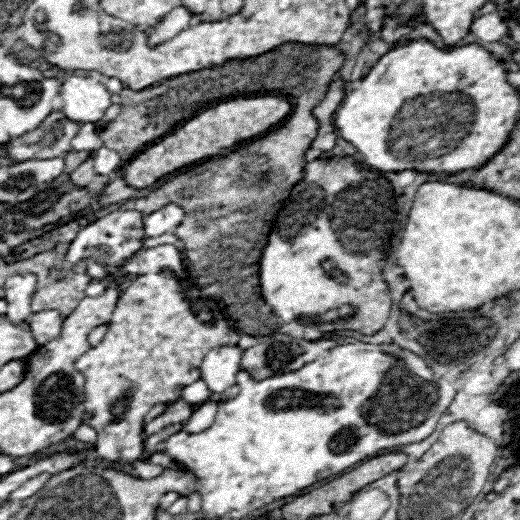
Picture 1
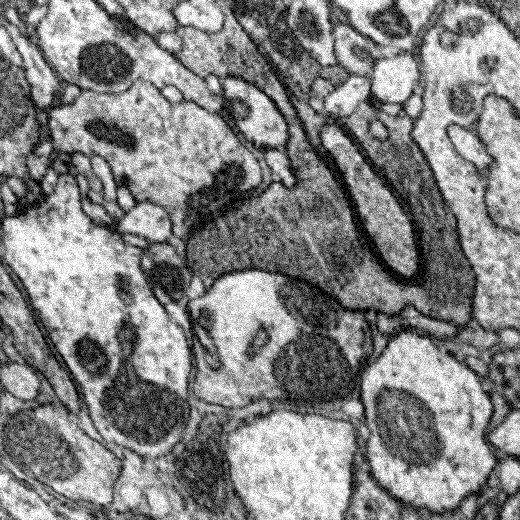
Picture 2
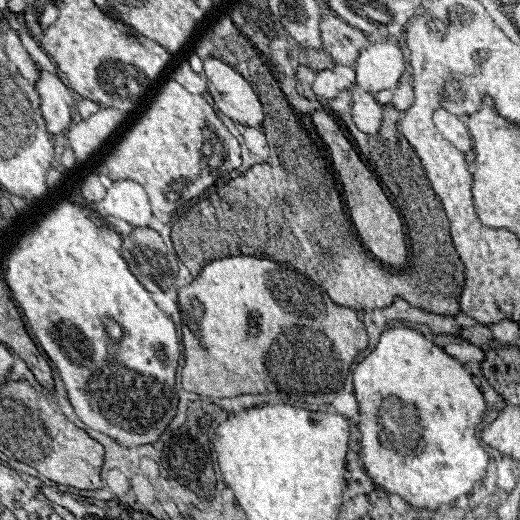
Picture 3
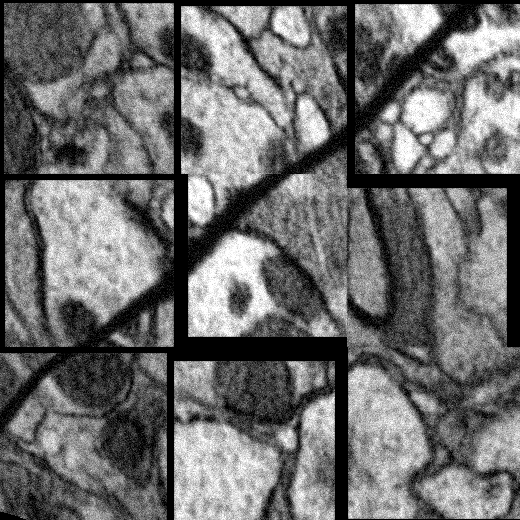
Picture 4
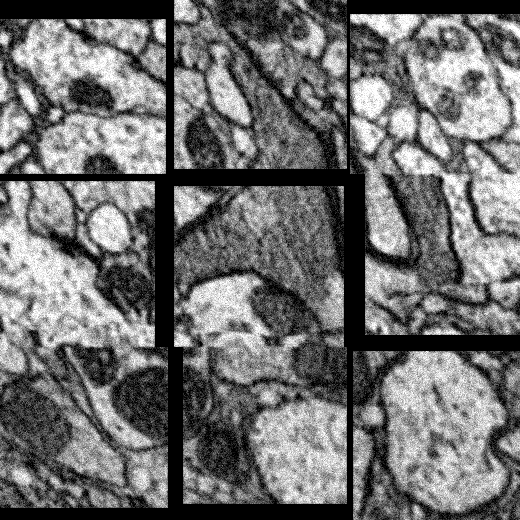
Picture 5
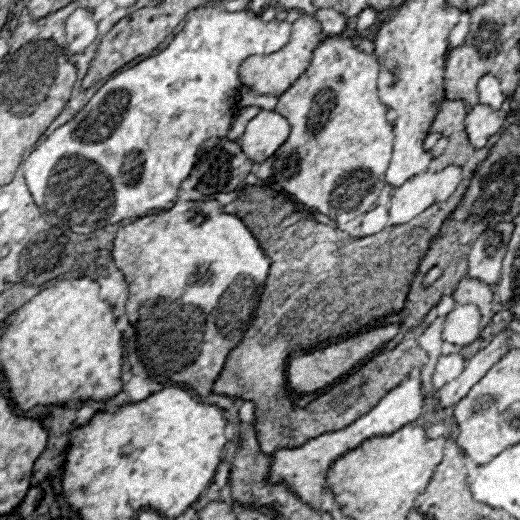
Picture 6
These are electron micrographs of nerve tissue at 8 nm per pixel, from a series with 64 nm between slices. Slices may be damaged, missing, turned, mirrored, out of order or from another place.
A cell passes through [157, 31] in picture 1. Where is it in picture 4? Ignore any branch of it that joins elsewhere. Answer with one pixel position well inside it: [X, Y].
[460, 195]

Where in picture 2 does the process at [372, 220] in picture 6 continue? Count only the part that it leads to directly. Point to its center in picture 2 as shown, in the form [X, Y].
[280, 166]

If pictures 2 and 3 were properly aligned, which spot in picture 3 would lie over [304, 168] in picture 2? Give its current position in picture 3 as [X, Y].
[289, 153]

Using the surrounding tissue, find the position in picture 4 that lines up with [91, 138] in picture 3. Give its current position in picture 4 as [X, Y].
[132, 86]

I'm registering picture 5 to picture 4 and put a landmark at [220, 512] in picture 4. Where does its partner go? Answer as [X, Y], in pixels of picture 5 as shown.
[328, 481]

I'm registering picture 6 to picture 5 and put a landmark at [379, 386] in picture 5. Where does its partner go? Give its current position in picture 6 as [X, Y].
[169, 387]

